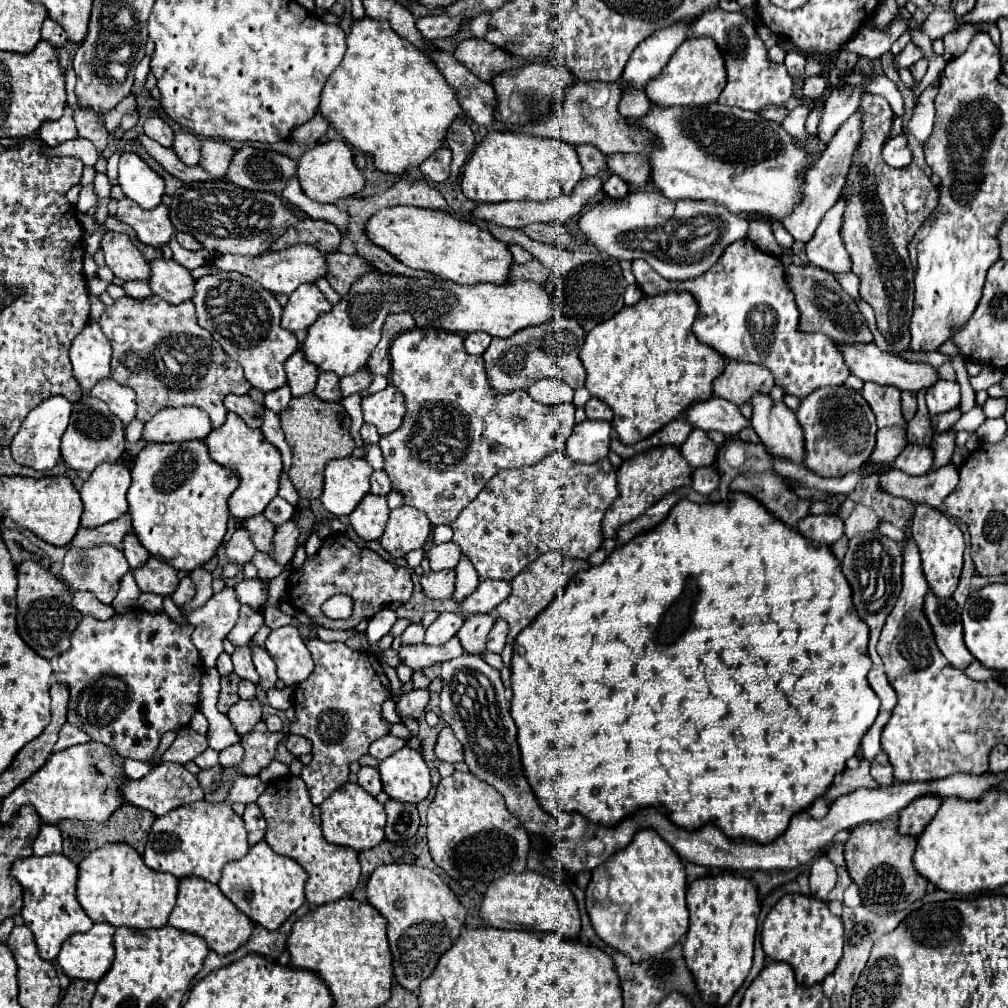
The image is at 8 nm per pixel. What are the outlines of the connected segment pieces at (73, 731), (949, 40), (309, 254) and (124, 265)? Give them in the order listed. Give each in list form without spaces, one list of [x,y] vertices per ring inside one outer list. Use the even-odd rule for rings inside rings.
[[[66,723],[66,725],[62,727],[62,731],[60,731],[60,739],[58,739],[58,743],[56,743],[56,751],[62,751],[62,749],[66,749],[66,747],[80,745],[80,743],[86,743],[86,741],[90,741],[90,737],[88,737],[82,729]]]
[[[972,23],[972,25],[964,25],[960,29],[954,29],[950,31],[942,41],[944,41],[944,61],[950,61],[954,57],[960,57],[974,35],[978,35],[980,31],[986,31],[992,39],[998,49],[1000,49],[1000,31],[996,27],[996,23]]]
[[[298,245],[298,247],[292,247],[292,249],[284,249],[284,251],[270,251],[270,253],[264,253],[264,257],[220,255],[220,257],[214,257],[212,263],[220,271],[242,273],[242,275],[258,281],[264,289],[268,289],[272,293],[286,293],[286,295],[296,291],[298,285],[314,283],[320,277],[326,277],[326,273],[328,273],[324,253],[320,253],[314,245]]]
[[[110,231],[102,237],[102,249],[106,255],[106,265],[122,281],[148,279],[152,275],[150,263],[144,259],[142,251],[132,243],[130,235]]]

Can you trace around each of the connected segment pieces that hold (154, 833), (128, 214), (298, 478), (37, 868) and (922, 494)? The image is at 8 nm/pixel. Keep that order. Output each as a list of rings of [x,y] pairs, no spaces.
[[[198,801],[180,809],[172,809],[154,821],[146,843],[144,863],[154,871],[172,873],[178,879],[194,875],[210,883],[218,883],[224,863],[236,861],[246,853],[248,841],[242,817],[238,817],[228,803],[210,805],[206,801]]]
[[[122,199],[122,201],[118,201],[116,217],[120,221],[128,223],[136,231],[138,239],[150,247],[160,249],[160,247],[168,245],[172,235],[176,233],[174,225],[170,223],[168,209],[164,205],[158,205],[156,209],[146,211],[146,209],[140,209],[134,201]]]
[[[306,393],[302,397],[296,397],[290,401],[288,409],[284,409],[284,413],[280,413],[280,421],[282,421],[282,431],[286,435],[286,441],[292,447],[292,469],[290,469],[290,481],[294,483],[294,487],[298,489],[298,493],[302,493],[302,497],[306,499],[318,499],[322,495],[324,489],[324,467],[328,461],[332,459],[344,459],[348,455],[352,455],[356,443],[350,435],[350,417],[346,413],[346,409],[342,407],[342,403],[326,403],[320,401],[314,393]]]
[[[44,855],[44,857],[28,857],[18,859],[12,869],[12,877],[18,879],[18,883],[24,889],[24,907],[22,917],[30,931],[34,933],[40,957],[52,961],[58,957],[62,943],[74,935],[74,933],[86,933],[92,929],[92,919],[84,913],[76,899],[76,879],[78,879],[78,867],[76,863],[68,861],[64,855]]]
[[[946,465],[938,471],[928,471],[920,477],[912,477],[898,469],[890,469],[878,475],[878,487],[894,497],[910,499],[916,503],[926,503],[930,507],[940,507],[948,493],[956,487],[958,469]]]

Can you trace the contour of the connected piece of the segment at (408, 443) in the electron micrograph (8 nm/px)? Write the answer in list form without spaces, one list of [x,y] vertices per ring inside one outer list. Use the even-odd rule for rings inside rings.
[[[414,327],[406,333],[400,333],[394,341],[392,341],[392,347],[390,347],[390,361],[392,361],[392,371],[390,371],[390,381],[394,387],[398,387],[402,393],[404,393],[404,399],[406,399],[406,417],[404,417],[404,425],[400,429],[396,429],[396,433],[390,433],[388,437],[380,437],[380,449],[384,453],[384,461],[386,461],[386,473],[392,481],[392,487],[398,489],[402,495],[404,495],[404,501],[406,505],[426,513],[426,517],[430,519],[432,525],[450,525],[458,515],[460,511],[470,505],[476,495],[486,487],[486,483],[502,469],[508,469],[508,467],[524,467],[524,465],[534,465],[538,461],[542,461],[546,455],[550,453],[556,453],[556,451],[562,451],[566,449],[566,441],[574,429],[574,411],[576,407],[572,403],[560,403],[560,405],[542,405],[542,403],[536,403],[532,401],[532,397],[528,397],[526,391],[520,391],[520,393],[510,393],[510,395],[496,395],[492,393],[492,389],[488,389],[488,383],[486,383],[486,373],[484,373],[484,359],[480,355],[470,355],[466,353],[464,349],[464,339],[462,335],[458,333],[444,333],[442,329],[432,329],[432,327]]]

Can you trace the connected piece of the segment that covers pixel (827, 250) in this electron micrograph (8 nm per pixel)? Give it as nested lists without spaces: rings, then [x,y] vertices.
[[[838,199],[838,203],[822,217],[812,239],[806,243],[808,261],[830,273],[846,273],[850,271],[852,263],[840,237],[842,213],[844,213],[844,199]]]

